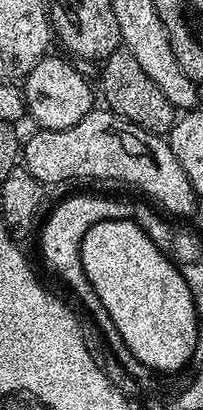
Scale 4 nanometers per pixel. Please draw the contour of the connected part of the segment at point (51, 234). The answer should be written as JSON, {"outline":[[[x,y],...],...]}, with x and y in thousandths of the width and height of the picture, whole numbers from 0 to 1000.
{"outline":[[[369,468],[345,480],[246,505],[232,544],[187,563],[192,600],[212,607],[212,629],[310,676],[310,688],[389,724],[389,737],[468,773],[463,793],[483,807],[527,824],[532,849],[557,856],[606,851],[606,832],[576,810],[576,800],[557,790],[557,780],[517,761],[517,741],[498,741],[498,732],[478,732],[478,712],[458,712],[458,693],[429,688],[419,673],[419,654],[399,644],[399,585],[419,585],[419,566],[438,566],[438,556],[458,556],[458,546],[498,546],[517,517],[527,517],[527,498],[517,488],[532,476],[522,471]]]}

